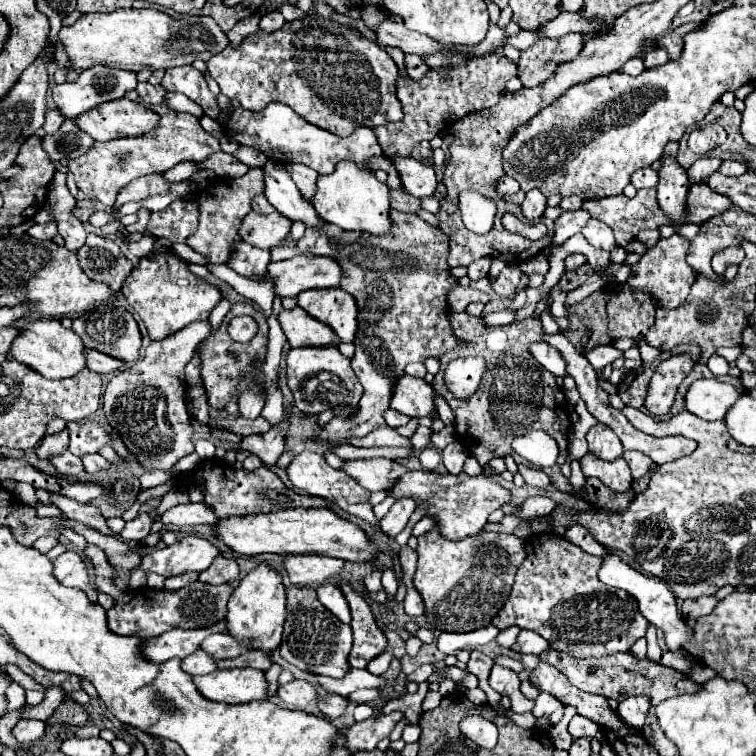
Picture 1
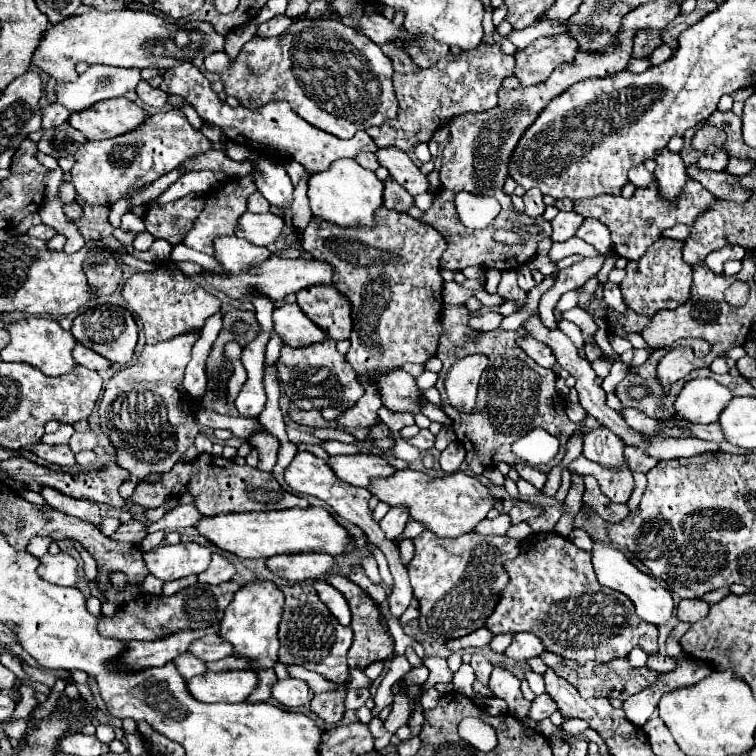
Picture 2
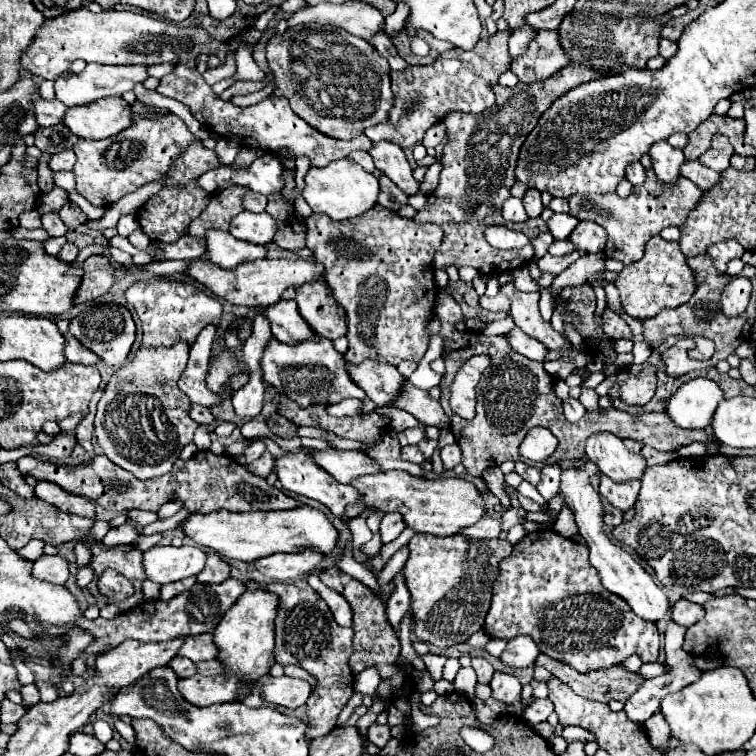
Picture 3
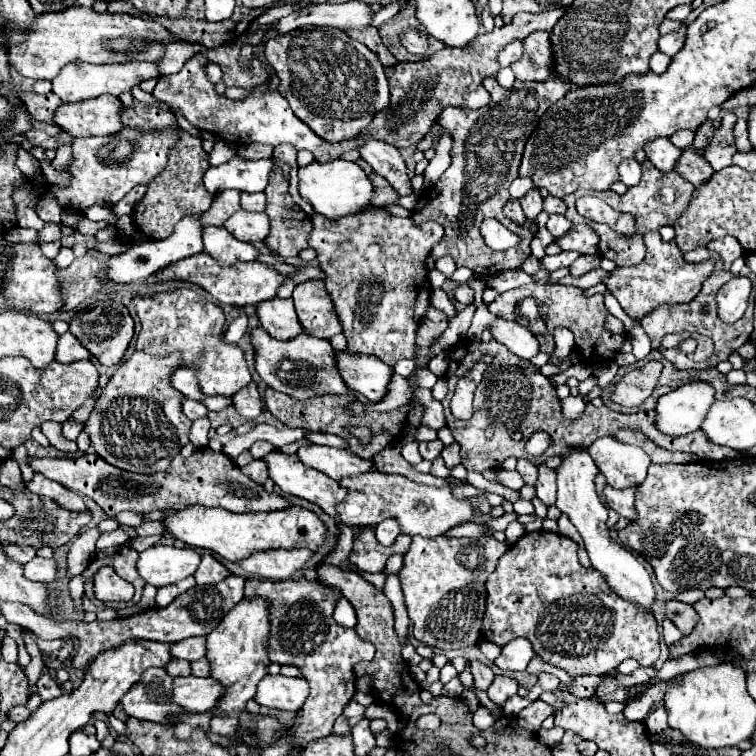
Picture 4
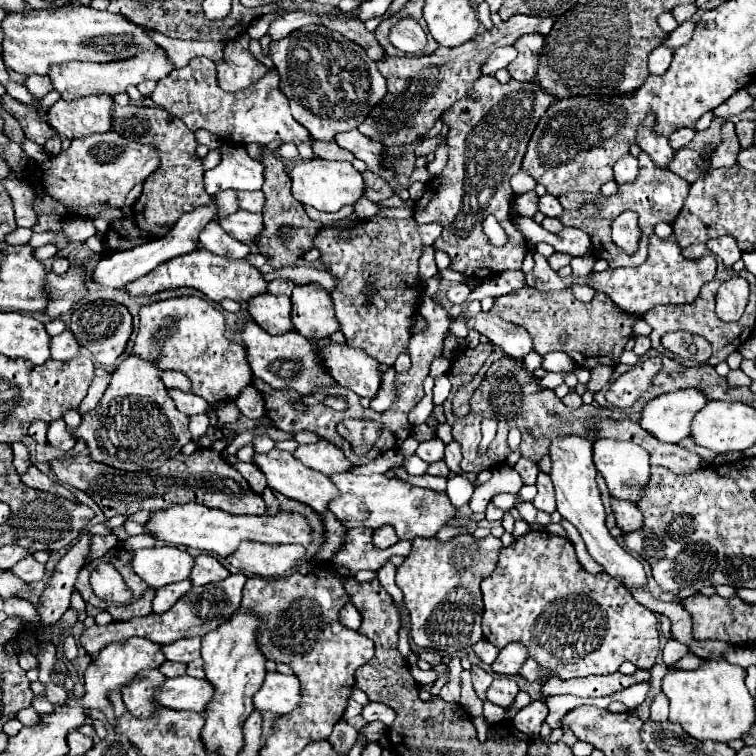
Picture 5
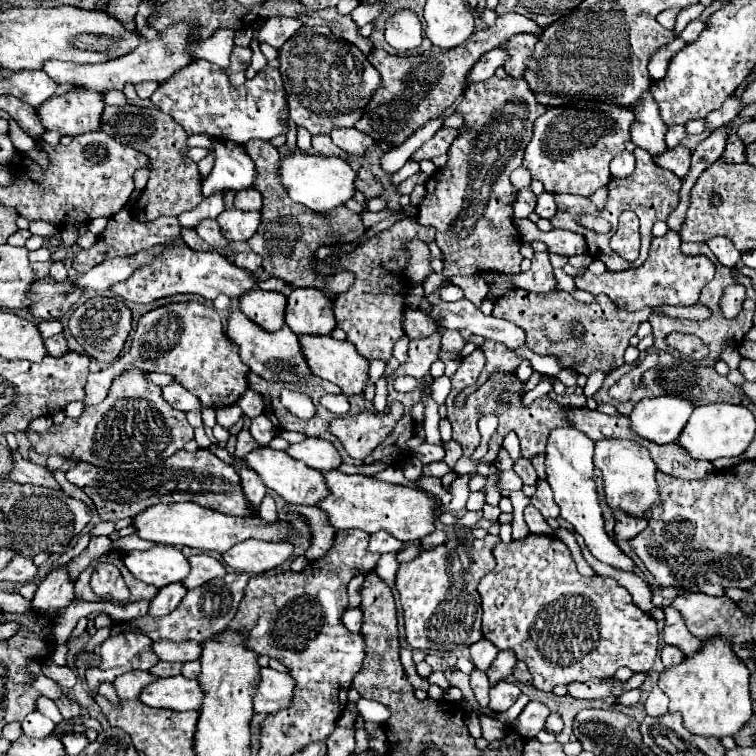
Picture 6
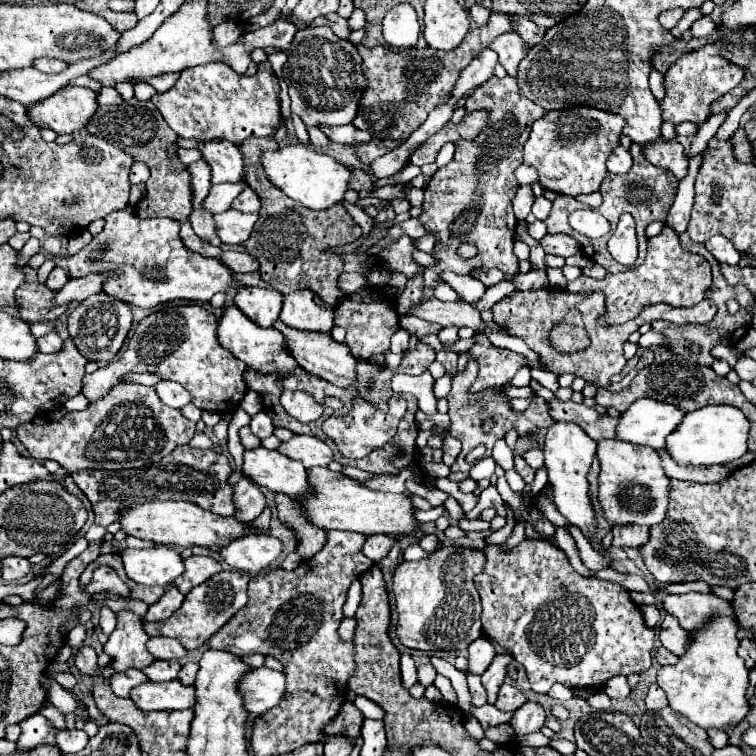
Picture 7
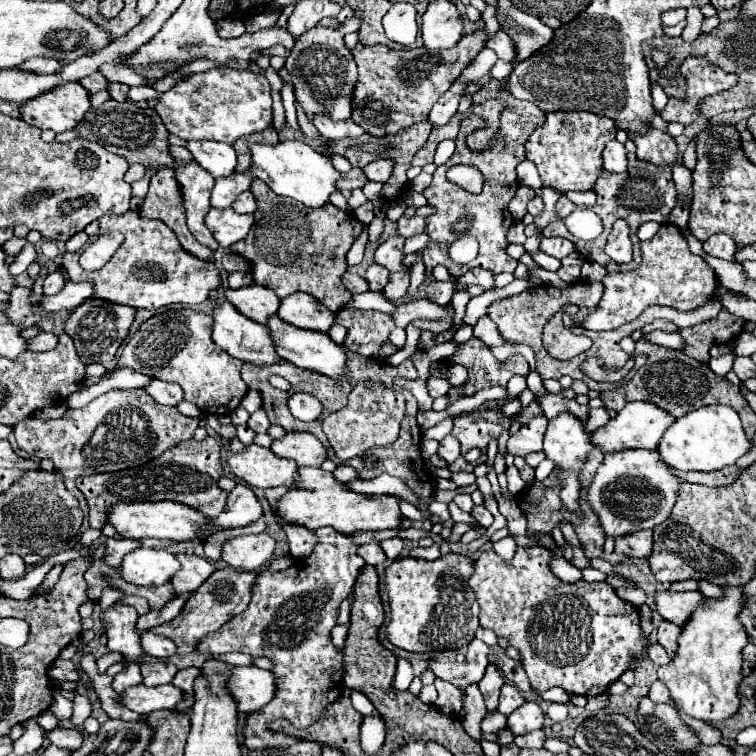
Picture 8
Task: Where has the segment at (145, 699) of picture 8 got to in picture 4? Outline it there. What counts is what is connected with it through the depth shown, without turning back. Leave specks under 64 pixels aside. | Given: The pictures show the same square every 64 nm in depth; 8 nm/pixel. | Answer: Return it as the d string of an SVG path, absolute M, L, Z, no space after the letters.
M184 676L174 678L172 684L172 702L178 704L186 712L208 712L218 696L222 696L224 688L220 688L220 682L208 678L196 678L196 676Z

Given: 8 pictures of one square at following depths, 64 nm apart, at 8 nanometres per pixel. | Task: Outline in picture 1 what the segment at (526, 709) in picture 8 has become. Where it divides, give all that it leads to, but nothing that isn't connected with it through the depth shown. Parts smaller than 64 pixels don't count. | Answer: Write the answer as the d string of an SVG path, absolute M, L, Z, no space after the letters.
M540 692L538 694L538 698L534 700L534 710L532 710L532 714L536 716L536 718L548 718L554 710L558 710L562 704L552 696L552 694L544 694L544 692Z

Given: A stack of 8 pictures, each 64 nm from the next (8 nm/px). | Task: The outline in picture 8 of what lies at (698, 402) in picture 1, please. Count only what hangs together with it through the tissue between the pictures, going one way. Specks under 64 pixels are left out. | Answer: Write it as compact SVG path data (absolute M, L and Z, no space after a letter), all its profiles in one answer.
M628 402L614 418L610 418L602 428L594 430L590 436L590 442L600 448L602 452L618 452L624 448L646 448L654 450L660 442L660 436L666 432L666 428L672 424L672 416L660 410L654 404L648 402Z

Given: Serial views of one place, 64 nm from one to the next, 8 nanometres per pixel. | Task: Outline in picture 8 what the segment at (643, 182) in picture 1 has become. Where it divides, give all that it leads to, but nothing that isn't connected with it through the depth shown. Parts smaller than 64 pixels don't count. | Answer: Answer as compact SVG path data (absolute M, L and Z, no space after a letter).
M610 140L602 150L602 162L604 162L604 170L608 172L624 172L628 164L624 146L618 140Z

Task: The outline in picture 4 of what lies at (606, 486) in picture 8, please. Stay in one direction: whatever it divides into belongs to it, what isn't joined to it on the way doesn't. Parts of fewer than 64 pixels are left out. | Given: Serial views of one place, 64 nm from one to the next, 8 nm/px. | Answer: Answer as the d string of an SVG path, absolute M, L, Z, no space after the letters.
M602 436L588 446L588 452L608 484L616 490L638 486L646 478L650 456L638 446L622 444L612 440L612 436Z

